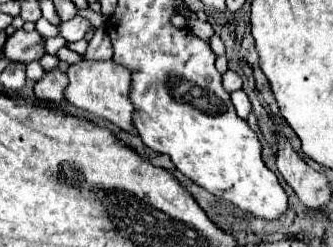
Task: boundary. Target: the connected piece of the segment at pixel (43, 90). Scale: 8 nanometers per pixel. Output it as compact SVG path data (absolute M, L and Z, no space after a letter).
M57 68L57 70L51 70L51 72L47 72L47 74L35 84L35 96L37 96L39 100L43 100L43 102L59 104L59 102L65 100L63 92L65 92L67 84L69 84L67 74L59 72L59 68Z

